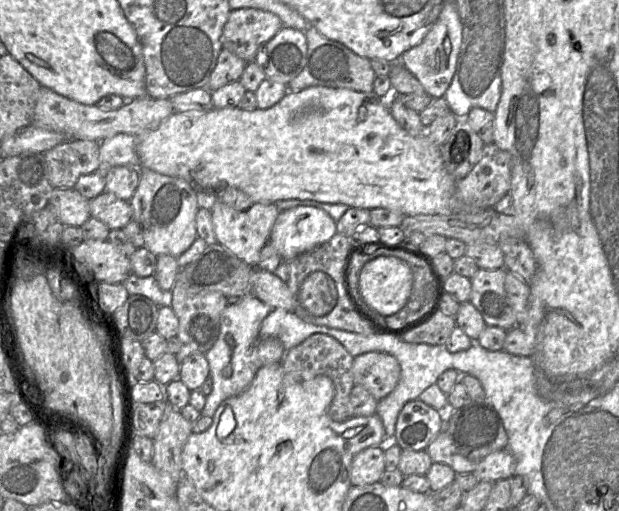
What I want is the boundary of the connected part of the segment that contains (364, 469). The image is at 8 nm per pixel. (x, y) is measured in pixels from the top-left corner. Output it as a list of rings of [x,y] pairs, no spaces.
[[[383,446],[365,448],[356,454],[352,460],[351,485],[364,487],[381,481],[385,468]]]

